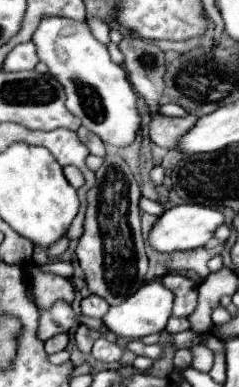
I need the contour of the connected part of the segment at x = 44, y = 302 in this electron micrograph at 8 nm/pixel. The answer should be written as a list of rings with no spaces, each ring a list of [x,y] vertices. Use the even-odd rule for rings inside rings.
[[[31,265],[29,269],[31,283],[33,283],[33,295],[35,295],[35,305],[43,311],[51,309],[57,301],[67,301],[71,303],[75,297],[75,289],[69,283],[69,279],[55,275],[55,273],[45,273],[37,265]]]

